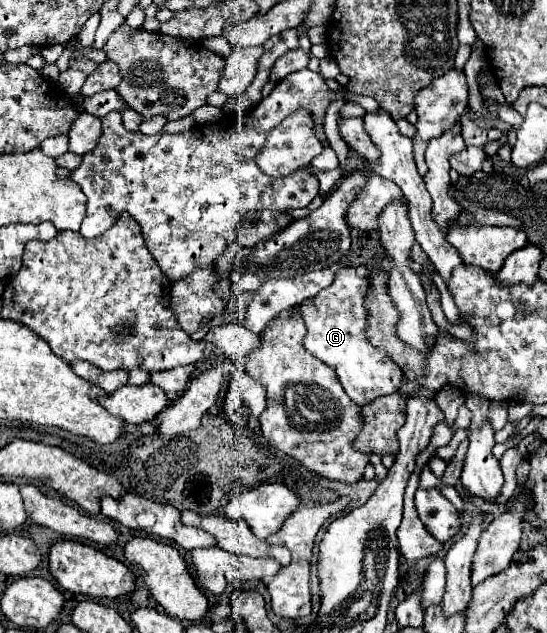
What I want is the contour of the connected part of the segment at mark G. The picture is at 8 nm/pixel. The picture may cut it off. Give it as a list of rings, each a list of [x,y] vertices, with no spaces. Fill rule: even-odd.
[[[337,268],[333,284],[299,306],[307,324],[307,334],[303,338],[305,350],[337,372],[343,390],[359,406],[397,392],[403,380],[401,368],[383,350],[373,348],[367,338],[367,294],[369,284],[365,278],[355,276],[353,268]]]

